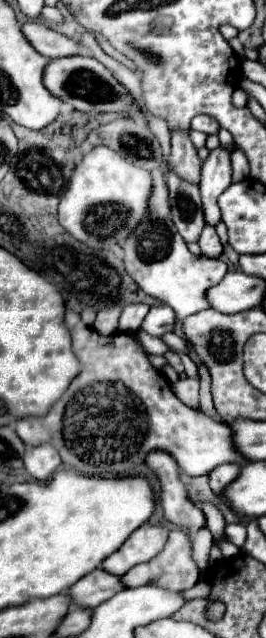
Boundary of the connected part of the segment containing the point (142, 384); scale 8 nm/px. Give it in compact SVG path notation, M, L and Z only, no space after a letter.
M66 311L64 321L82 369L46 417L16 421L16 433L26 445L32 447L48 441L58 449L64 465L94 477L126 475L152 449L168 451L186 475L208 475L224 463L240 467L248 463L230 439L232 429L186 407L172 393L170 381L150 365L146 351L134 335L114 333L104 337L86 327L74 311Z

